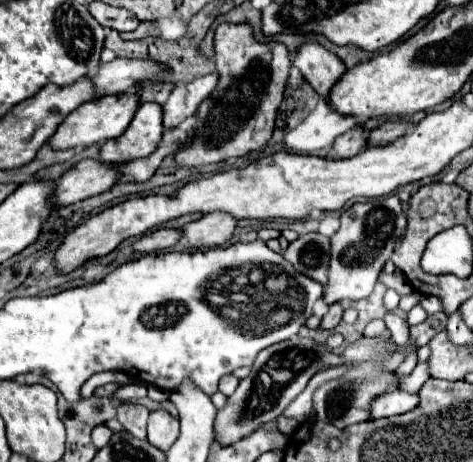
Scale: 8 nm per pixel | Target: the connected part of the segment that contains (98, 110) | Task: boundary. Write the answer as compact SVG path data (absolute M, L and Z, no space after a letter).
M139 90L137 92L127 92L123 96L101 96L93 102L81 104L77 110L73 110L65 122L57 128L57 132L47 140L53 150L67 150L67 148L79 148L79 146L93 146L93 144L103 144L109 138L117 138L119 134L125 132L129 126L135 110L139 104Z

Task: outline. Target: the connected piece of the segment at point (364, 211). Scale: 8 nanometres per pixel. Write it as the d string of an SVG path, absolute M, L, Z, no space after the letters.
M391 194L379 200L355 202L341 214L341 228L331 236L331 266L329 282L323 290L327 304L341 300L361 300L373 292L383 264L391 258L395 242L405 228L407 218L401 200Z

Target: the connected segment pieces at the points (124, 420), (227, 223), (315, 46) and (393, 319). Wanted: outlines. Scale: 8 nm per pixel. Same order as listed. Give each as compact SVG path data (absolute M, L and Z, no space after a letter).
M119 404L117 406L117 420L121 422L121 426L141 440L147 438L149 414L151 412L141 404Z
M213 212L185 224L181 230L189 248L215 248L225 244L235 234L237 220L229 214Z
M307 40L299 46L293 56L293 66L297 66L303 78L323 96L327 98L331 86L343 76L347 70L345 64L337 58L335 52L327 50L315 40Z
M389 312L385 316L385 324L387 324L387 328L389 328L389 332L391 332L391 336L393 336L393 340L397 344L405 344L409 340L409 324L407 324L407 320L401 320L397 314Z

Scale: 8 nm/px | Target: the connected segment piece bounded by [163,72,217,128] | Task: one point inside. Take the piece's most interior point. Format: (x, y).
(183, 102)

